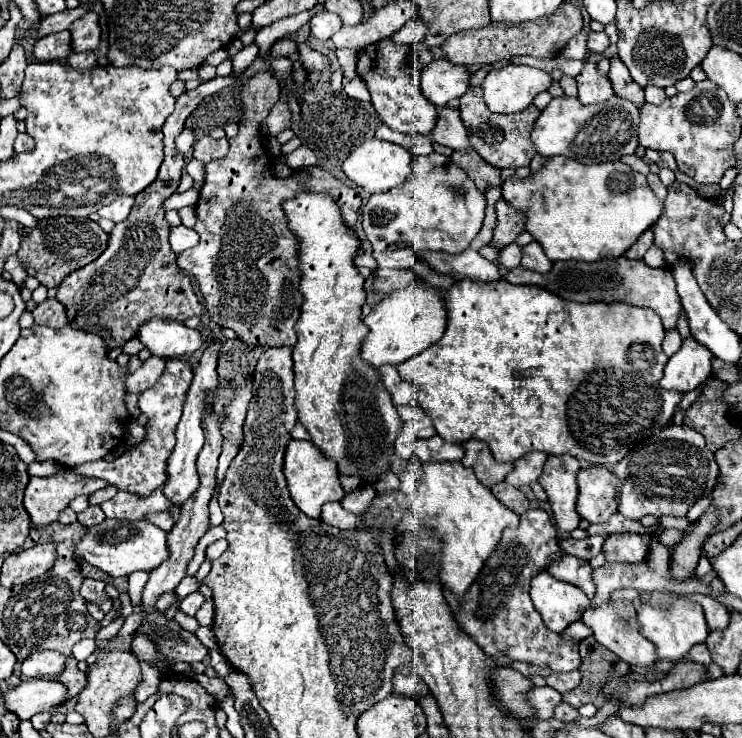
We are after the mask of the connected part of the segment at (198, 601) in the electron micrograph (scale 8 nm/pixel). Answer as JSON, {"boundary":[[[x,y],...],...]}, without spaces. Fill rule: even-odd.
{"boundary":[[[192,592],[192,594],[188,594],[188,596],[180,602],[180,610],[182,610],[184,614],[188,614],[188,616],[194,616],[196,610],[202,606],[202,602],[204,602],[204,596],[202,596],[200,592]]]}

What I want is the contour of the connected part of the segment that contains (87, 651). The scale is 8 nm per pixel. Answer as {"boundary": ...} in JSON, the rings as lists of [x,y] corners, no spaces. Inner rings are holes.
{"boundary":[[[85,638],[77,642],[72,648],[74,658],[79,661],[86,661],[94,652],[96,644],[94,639]]]}

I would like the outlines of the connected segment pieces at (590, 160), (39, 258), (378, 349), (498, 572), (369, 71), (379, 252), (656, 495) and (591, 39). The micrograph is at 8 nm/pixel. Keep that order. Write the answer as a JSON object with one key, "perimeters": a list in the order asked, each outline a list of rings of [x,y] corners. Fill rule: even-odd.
{"perimeters":[[[[558,96],[542,110],[536,126],[532,130],[532,142],[538,148],[538,154],[552,156],[570,156],[580,158],[582,164],[600,164],[616,162],[622,156],[630,156],[638,148],[636,124],[640,122],[640,108],[630,100],[612,96],[600,104],[580,104],[574,96]]],[[[44,218],[38,220],[36,228],[20,228],[20,250],[18,256],[26,268],[26,272],[46,288],[58,288],[64,276],[76,272],[76,268],[84,268],[92,260],[96,260],[104,248],[108,246],[108,234],[90,218]]],[[[424,282],[408,284],[408,288],[390,292],[386,298],[382,298],[366,316],[364,324],[370,328],[370,332],[362,342],[360,356],[374,368],[380,368],[382,364],[398,366],[442,338],[446,330],[446,302],[432,286]]],[[[528,510],[520,516],[516,528],[502,532],[496,552],[486,560],[480,576],[464,596],[452,596],[452,592],[444,590],[460,628],[470,634],[498,666],[510,666],[514,660],[548,666],[552,672],[572,672],[580,666],[578,642],[564,640],[560,634],[546,630],[528,594],[530,578],[546,570],[552,558],[564,554],[556,536],[556,528],[544,510]]],[[[384,38],[358,52],[358,76],[368,86],[372,104],[384,124],[406,134],[428,134],[436,124],[436,112],[432,112],[432,102],[424,98],[420,82],[416,78],[410,78],[406,72],[406,66],[410,68],[412,54],[412,46],[398,46],[390,38]]],[[[432,152],[430,156],[412,158],[412,172],[402,186],[370,196],[362,208],[362,228],[380,268],[409,268],[418,259],[416,252],[422,250],[464,252],[480,232],[484,210],[486,198],[468,174],[452,164],[448,156]],[[454,180],[460,180],[460,188]]],[[[670,424],[660,434],[644,440],[644,446],[640,446],[634,454],[628,454],[624,460],[614,464],[612,470],[616,476],[622,478],[618,510],[620,510],[620,514],[624,514],[626,518],[632,518],[632,520],[640,520],[642,516],[648,516],[648,514],[656,516],[656,518],[686,516],[686,512],[700,498],[710,496],[710,492],[714,490],[714,484],[716,484],[716,472],[718,472],[714,454],[704,444],[704,436],[688,426],[676,426],[676,424]]],[[[590,32],[588,36],[588,50],[590,52],[596,52],[596,54],[602,54],[606,48],[608,48],[608,36],[604,32]]]]}

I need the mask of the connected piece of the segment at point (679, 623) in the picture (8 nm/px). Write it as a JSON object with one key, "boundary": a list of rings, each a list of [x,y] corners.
{"boundary":[[[659,591],[643,593],[641,596],[644,597],[644,600],[636,610],[638,620],[640,620],[640,632],[656,646],[660,660],[664,660],[664,658],[682,660],[694,644],[704,642],[706,636],[710,634],[708,624],[704,620],[704,612],[698,602],[692,602],[684,596]]]}

